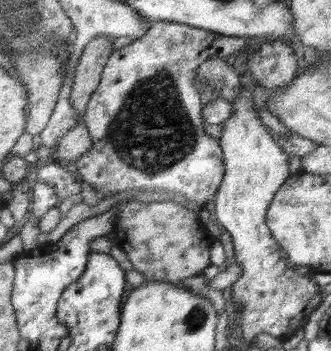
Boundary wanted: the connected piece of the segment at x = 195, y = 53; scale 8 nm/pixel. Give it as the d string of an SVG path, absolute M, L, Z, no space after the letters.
M159 21L152 25L146 36L133 41L130 45L118 51L113 51L104 65L100 82L95 88L85 109L83 121L88 127L93 145L87 150L86 154L81 155L78 160L73 161L77 166L77 173L80 175L79 180L87 181L96 191L101 191L101 193L105 193L105 195L115 195L120 191L125 191L125 189L147 189L149 191L148 193L160 191L180 193L191 201L197 201L197 203L202 206L211 201L220 187L227 166L225 166L223 149L220 145L219 138L211 137L204 132L204 104L201 102L200 93L192 84L193 78L197 76L198 68L205 60L208 60L210 57L223 57L226 59L234 54L238 56L241 52L245 51L248 41L249 40L245 36L225 36L221 33L209 31L209 29L201 29L197 26L187 25L185 23Z

